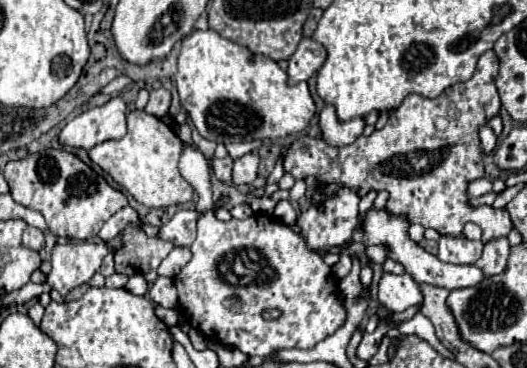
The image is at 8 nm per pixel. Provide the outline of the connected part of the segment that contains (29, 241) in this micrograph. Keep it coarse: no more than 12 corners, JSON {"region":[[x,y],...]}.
{"region":[[26,227],[22,245],[40,251],[44,233],[36,227]]}

